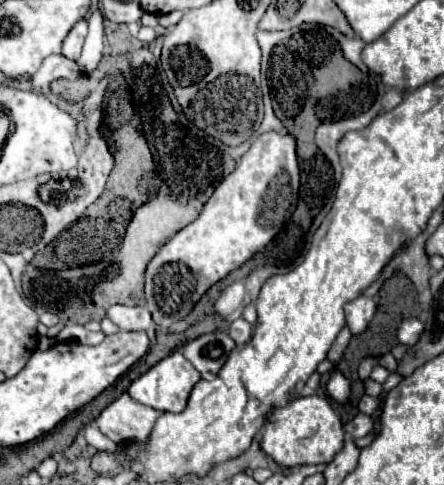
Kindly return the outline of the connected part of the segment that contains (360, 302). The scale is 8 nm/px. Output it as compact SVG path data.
M359 295L355 301L351 301L349 305L345 305L345 319L347 319L347 327L353 335L357 333L363 333L369 325L369 321L373 319L375 315L375 301L365 297L365 295Z

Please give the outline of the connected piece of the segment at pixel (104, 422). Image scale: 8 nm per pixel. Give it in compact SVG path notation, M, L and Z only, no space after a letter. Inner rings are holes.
M123 393L119 399L115 399L109 407L101 411L95 423L101 429L101 433L105 433L117 445L129 441L145 445L159 415L161 413L157 409L149 409L133 401L129 393Z

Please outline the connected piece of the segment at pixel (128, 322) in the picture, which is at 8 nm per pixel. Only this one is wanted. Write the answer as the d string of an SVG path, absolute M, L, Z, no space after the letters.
M113 305L107 311L107 317L119 325L123 331L145 331L153 325L151 313L143 305L127 307L127 305Z

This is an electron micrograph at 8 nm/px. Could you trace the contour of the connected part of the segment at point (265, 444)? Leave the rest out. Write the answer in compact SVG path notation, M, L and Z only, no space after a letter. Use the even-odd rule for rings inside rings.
M311 395L293 399L285 407L271 411L263 427L261 449L281 467L317 465L333 461L333 457L343 449L343 439L345 439L343 425L339 415L333 411L331 403L325 397Z

